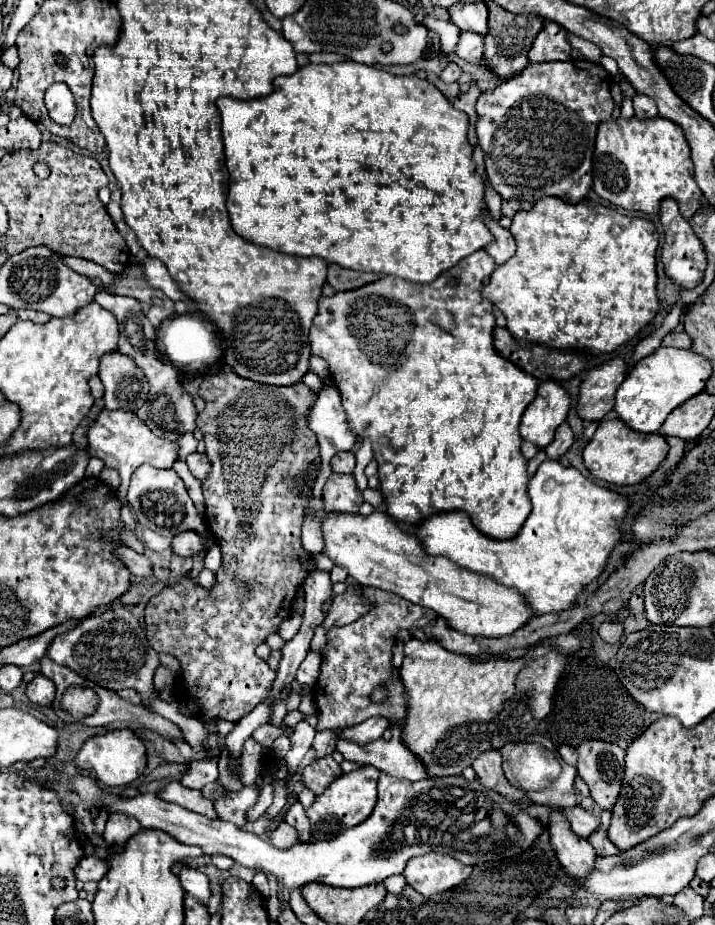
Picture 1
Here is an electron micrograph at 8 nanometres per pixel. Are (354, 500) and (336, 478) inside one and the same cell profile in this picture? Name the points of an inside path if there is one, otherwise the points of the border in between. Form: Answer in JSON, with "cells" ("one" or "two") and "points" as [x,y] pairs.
{"cells":"one","points":[[346,489]]}

